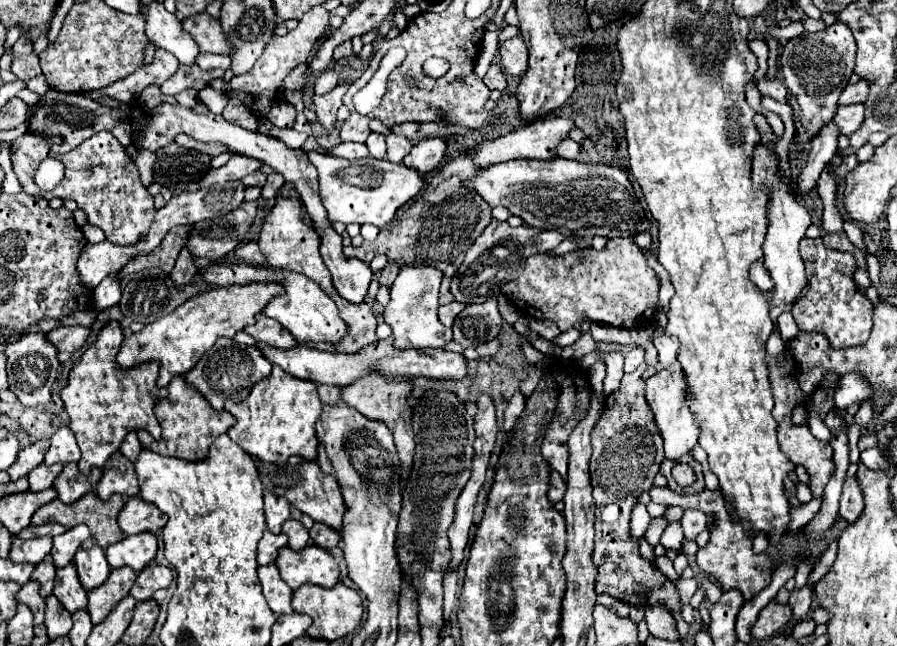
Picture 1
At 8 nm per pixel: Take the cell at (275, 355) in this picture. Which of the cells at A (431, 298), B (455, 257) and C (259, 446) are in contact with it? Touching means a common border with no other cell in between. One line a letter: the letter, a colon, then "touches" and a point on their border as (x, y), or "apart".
A: touches (413, 347)
B: apart
C: touches (293, 374)

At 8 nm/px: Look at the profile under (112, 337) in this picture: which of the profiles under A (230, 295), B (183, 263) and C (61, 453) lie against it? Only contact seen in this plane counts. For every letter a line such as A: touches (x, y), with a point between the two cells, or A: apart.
A: touches (138, 365)
B: apart
C: touches (75, 440)

